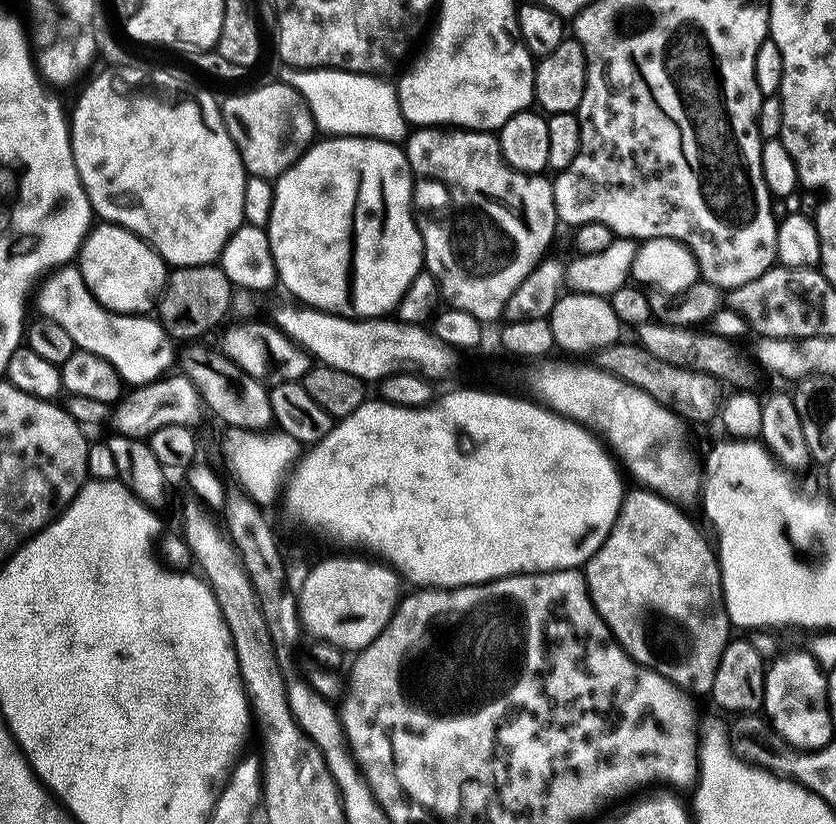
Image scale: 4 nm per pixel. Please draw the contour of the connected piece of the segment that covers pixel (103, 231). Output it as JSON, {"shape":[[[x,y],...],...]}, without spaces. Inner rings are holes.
{"shape":[[[100,222],[89,231],[84,244],[78,253],[78,267],[90,294],[109,312],[121,312],[123,316],[139,316],[148,314],[157,307],[164,284],[168,280],[169,265],[164,259],[144,241],[141,236],[135,236],[130,230],[119,224]]]}

